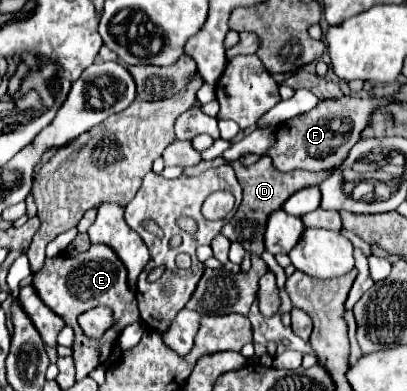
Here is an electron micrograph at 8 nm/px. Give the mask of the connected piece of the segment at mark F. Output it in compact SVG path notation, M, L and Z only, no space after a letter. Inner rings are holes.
M342 96L338 100L322 100L314 110L292 118L290 122L278 128L278 142L268 152L272 156L274 166L282 172L302 168L302 170L330 170L338 166L350 152L350 148L358 142L358 134L362 126L366 126L366 118L370 110L378 104L378 98L364 96Z

